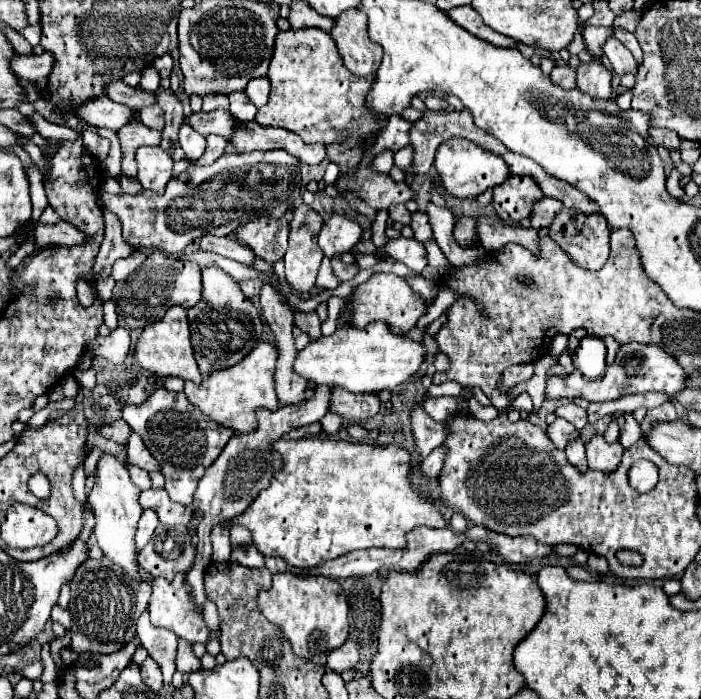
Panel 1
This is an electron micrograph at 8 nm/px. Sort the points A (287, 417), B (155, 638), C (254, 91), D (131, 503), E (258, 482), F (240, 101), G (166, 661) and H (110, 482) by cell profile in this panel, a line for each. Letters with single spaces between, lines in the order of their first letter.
A E
B G
C
D H
F

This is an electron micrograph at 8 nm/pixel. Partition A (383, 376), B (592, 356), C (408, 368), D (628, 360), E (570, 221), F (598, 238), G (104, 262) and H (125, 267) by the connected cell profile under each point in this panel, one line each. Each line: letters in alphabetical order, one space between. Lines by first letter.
A C
B
D
E F
G
H

